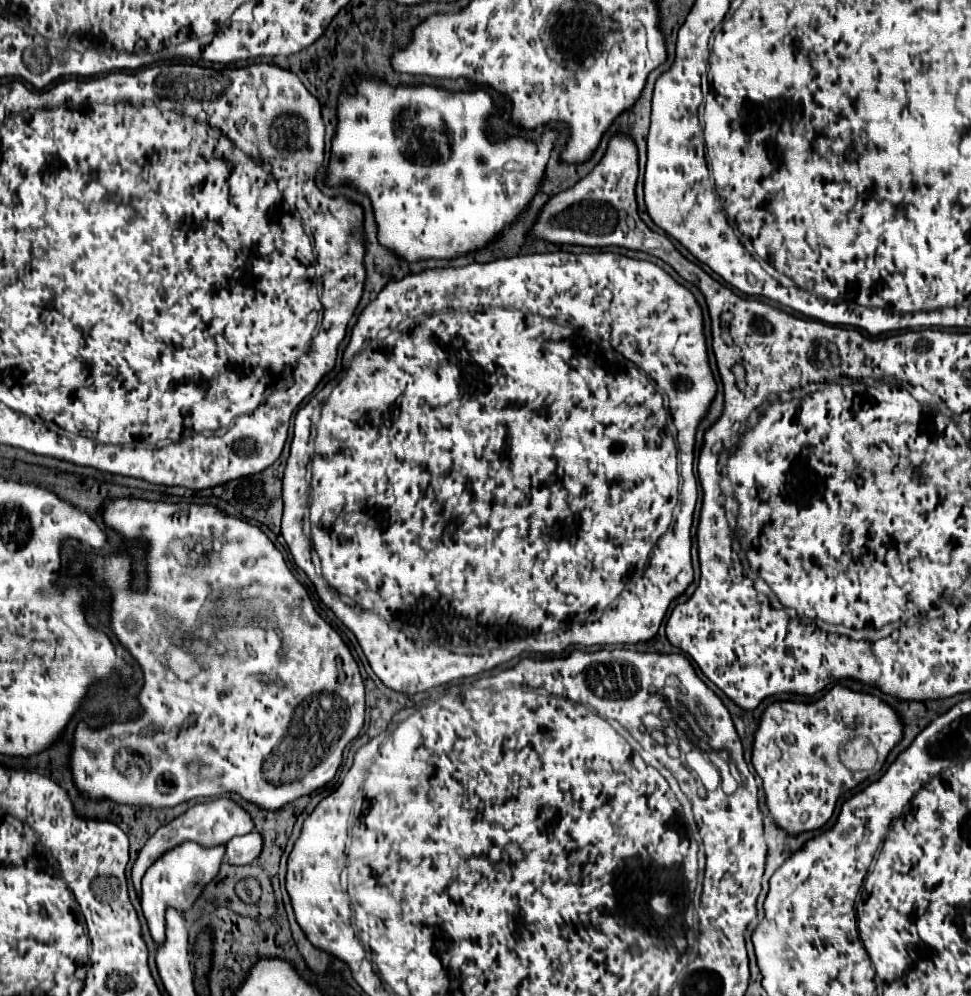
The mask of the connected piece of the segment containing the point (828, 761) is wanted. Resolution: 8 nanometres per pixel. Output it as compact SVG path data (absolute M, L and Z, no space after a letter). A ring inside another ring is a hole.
M843 685L833 687L831 691L827 691L821 699L817 699L813 703L797 703L797 701L777 701L777 703L771 703L765 709L765 713L761 715L759 729L755 733L753 757L751 759L753 759L753 767L755 767L757 775L763 779L767 807L771 811L771 815L775 817L775 823L781 829L785 829L787 833L791 833L791 835L823 827L829 821L829 817L833 815L837 799L845 791L853 789L863 779L867 779L871 773L877 773L881 769L881 765L885 763L887 753L901 741L901 737L903 737L901 719L895 715L895 711L887 703L883 703L875 695L851 691L851 689L843 687ZM857 735L867 737L873 743L873 747L877 749L877 763L875 763L875 767L871 771L863 771L859 775L849 771L839 761L841 745L849 743Z

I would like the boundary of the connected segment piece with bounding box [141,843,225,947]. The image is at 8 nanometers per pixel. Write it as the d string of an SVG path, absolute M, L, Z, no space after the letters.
M185 843L169 853L165 853L165 857L157 859L153 863L153 867L147 869L147 873L143 877L141 907L143 907L143 915L147 919L149 933L151 933L155 947L161 947L165 943L165 911L169 907L173 907L179 913L185 913L187 909L191 909L195 905L195 901L203 893L205 885L209 885L217 877L221 861L223 861L223 851L225 851L223 845L217 845L213 849L201 849L199 845Z

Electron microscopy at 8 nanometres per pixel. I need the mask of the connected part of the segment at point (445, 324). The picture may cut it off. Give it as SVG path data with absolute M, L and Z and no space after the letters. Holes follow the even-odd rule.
M555 251L545 255L517 255L511 259L486 263L473 262L459 269L429 269L407 275L407 279L401 281L391 281L359 315L347 349L361 351L351 359L345 377L335 385L335 389L332 383L327 384L295 414L291 455L282 479L285 511L281 520L281 533L295 563L313 581L325 605L329 605L355 633L373 673L389 689L413 695L459 677L491 671L497 665L521 655L523 651L555 655L569 645L623 645L649 641L655 637L669 603L679 597L693 581L691 523L697 501L697 481L693 475L695 429L701 417L707 413L707 407L717 391L707 363L703 315L695 297L683 285L679 285L655 263L629 259L617 253L575 255ZM645 373L653 377L657 387L663 391L663 397L669 401L669 415L673 417L677 429L679 469L683 477L678 503L677 445L667 431L667 411L663 397L657 393ZM643 567L647 567L641 577L643 587L621 595L627 579Z

